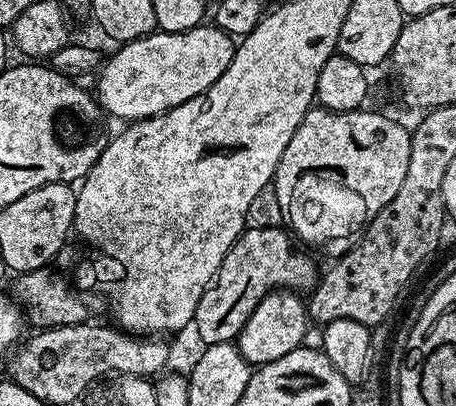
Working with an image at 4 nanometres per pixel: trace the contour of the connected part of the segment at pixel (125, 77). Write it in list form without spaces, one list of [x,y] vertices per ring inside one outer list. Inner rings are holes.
[[[200,25],[184,31],[157,29],[152,35],[124,43],[115,49],[119,51],[113,52],[111,60],[108,58],[98,72],[98,75],[100,74],[99,91],[97,90],[99,106],[108,116],[116,115],[119,119],[127,119],[123,121],[138,121],[149,119],[153,115],[164,115],[169,109],[205,93],[205,89],[209,89],[209,85],[213,85],[213,81],[217,81],[221,73],[229,69],[229,61],[233,61],[236,46],[236,40],[232,36],[214,25]]]

